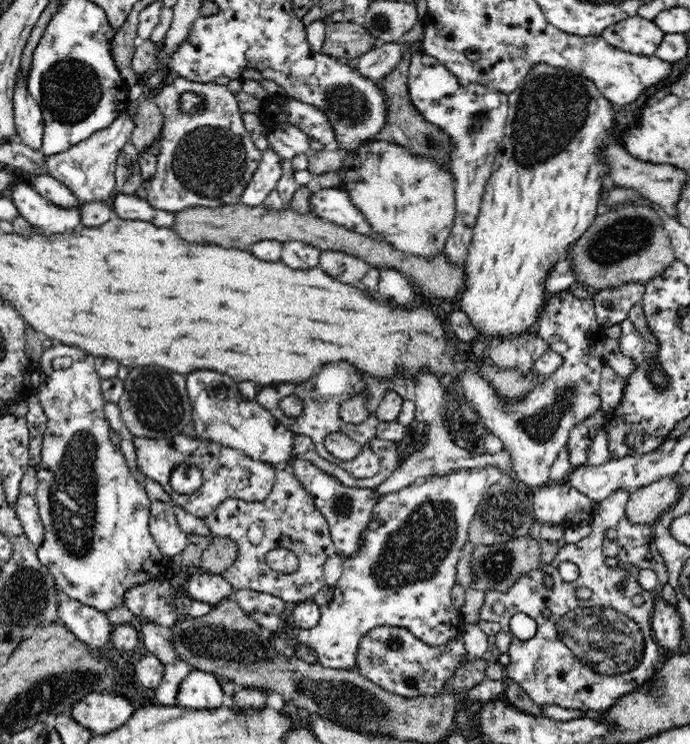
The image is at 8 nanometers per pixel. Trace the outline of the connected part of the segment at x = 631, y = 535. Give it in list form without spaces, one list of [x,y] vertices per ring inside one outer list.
[[[626,515],[617,524],[618,562],[632,564],[636,568],[650,568],[657,574],[657,582],[668,583],[666,563],[655,546],[652,525],[630,523]]]

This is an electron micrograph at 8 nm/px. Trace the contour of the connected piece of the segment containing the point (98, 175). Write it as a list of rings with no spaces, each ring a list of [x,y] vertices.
[[[128,112],[123,113],[108,128],[95,132],[90,138],[64,152],[46,157],[43,168],[47,170],[48,175],[62,182],[73,194],[76,194],[81,205],[104,202],[110,206],[116,192],[114,190],[116,158],[124,145],[130,143],[132,132],[134,132],[134,117]]]

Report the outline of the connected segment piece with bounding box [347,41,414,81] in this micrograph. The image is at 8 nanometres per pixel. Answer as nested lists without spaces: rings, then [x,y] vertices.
[[[381,43],[378,47],[347,61],[365,78],[380,80],[397,67],[404,51],[414,47],[410,43]]]

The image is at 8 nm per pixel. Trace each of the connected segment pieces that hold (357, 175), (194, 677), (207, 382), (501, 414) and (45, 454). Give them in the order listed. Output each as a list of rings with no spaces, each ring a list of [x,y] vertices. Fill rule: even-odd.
[[[370,140],[348,151],[340,177],[340,188],[350,194],[370,227],[392,247],[428,260],[441,254],[456,219],[456,181],[434,157],[411,153],[388,141]]]
[[[193,669],[178,690],[175,706],[194,710],[220,709],[224,702],[224,691],[218,676]]]
[[[198,370],[186,376],[186,388],[188,388],[188,399],[191,402],[191,415],[194,421],[194,428],[198,438],[211,440],[221,445],[242,451],[251,460],[260,460],[273,464],[278,470],[287,468],[286,463],[293,457],[294,435],[287,426],[284,426],[277,418],[272,416],[256,399],[247,399],[240,393],[238,384],[232,382],[228,376],[220,372],[210,372],[210,370]]]
[[[573,288],[549,295],[540,319],[538,320],[538,337],[546,341],[546,344],[554,352],[560,353],[563,358],[562,366],[559,366],[549,377],[542,380],[540,386],[526,395],[526,400],[504,401],[494,391],[494,387],[486,379],[478,374],[478,366],[474,362],[464,362],[464,370],[460,374],[460,388],[466,396],[466,407],[473,409],[476,414],[482,416],[485,426],[503,442],[504,449],[510,452],[513,461],[513,470],[516,472],[516,480],[522,482],[530,492],[537,491],[542,485],[550,484],[549,476],[557,460],[557,456],[566,449],[566,442],[570,430],[574,424],[582,422],[601,410],[600,401],[600,372],[604,368],[605,329],[597,322],[594,299],[578,299],[572,294]]]
[[[54,344],[42,353],[36,369],[41,376],[41,382],[34,392],[47,416],[47,427],[41,444],[41,464],[38,464],[35,470],[38,481],[37,503],[39,515],[45,530],[44,540],[42,544],[37,546],[37,555],[40,562],[48,567],[50,573],[53,574],[55,583],[58,587],[62,588],[64,594],[67,594],[72,600],[77,600],[86,606],[91,606],[105,613],[108,610],[112,610],[112,608],[123,606],[124,596],[130,588],[134,588],[138,584],[144,584],[148,580],[163,580],[164,566],[167,564],[167,558],[162,554],[149,531],[151,501],[144,486],[138,483],[134,475],[130,474],[130,468],[127,466],[126,458],[121,452],[120,447],[115,446],[112,440],[110,440],[111,428],[103,409],[105,397],[101,391],[101,378],[95,369],[95,358],[84,354],[80,348],[72,348],[72,346],[66,344]]]

